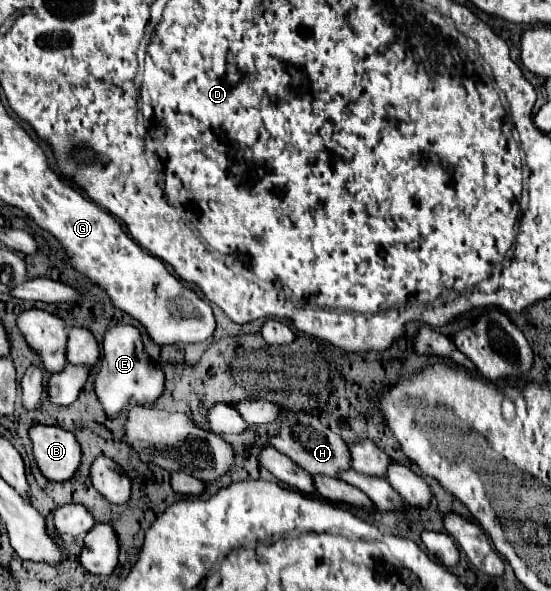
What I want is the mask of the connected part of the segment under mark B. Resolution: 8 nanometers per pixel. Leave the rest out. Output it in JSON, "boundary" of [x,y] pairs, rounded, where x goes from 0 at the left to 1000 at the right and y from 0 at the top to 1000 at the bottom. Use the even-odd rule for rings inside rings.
{"boundary":[[[62,719],[62,723],[54,723],[54,743],[62,750],[65,783],[69,783],[73,797],[80,800],[80,807],[87,807],[91,814],[127,810],[138,800],[138,794],[145,790],[149,756],[131,729],[120,729],[102,719]]]}

